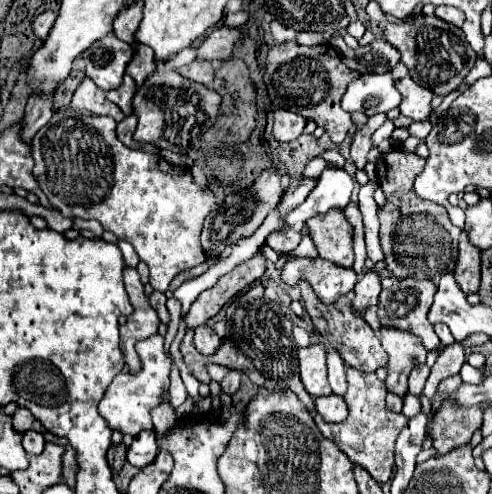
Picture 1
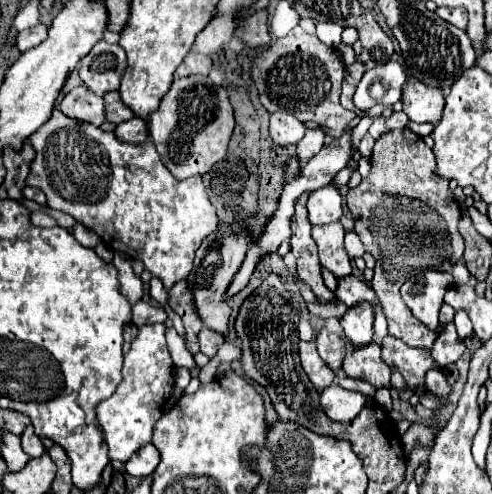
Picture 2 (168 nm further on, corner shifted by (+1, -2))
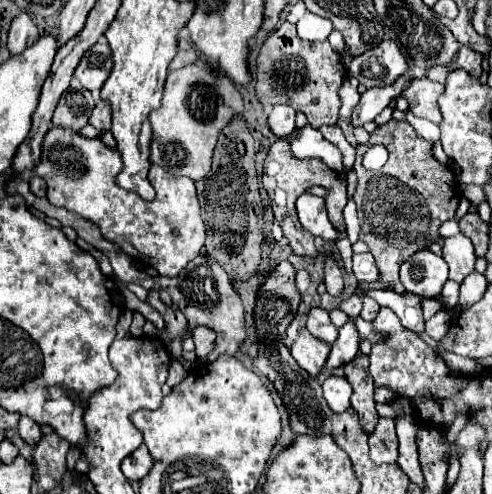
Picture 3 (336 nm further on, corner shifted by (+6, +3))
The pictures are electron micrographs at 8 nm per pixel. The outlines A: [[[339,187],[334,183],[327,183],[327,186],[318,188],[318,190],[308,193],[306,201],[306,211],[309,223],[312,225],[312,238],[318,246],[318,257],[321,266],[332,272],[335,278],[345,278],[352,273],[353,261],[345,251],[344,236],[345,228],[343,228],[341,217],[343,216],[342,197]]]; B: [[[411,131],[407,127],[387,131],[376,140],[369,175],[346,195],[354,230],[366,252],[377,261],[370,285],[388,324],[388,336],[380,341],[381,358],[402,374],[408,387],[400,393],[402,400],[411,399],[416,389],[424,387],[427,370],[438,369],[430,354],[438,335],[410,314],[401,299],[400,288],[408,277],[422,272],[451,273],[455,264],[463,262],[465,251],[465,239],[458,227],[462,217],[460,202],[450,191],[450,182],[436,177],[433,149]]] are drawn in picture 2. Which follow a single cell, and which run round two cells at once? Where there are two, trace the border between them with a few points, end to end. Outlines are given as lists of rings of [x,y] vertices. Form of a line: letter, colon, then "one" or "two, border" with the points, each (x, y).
A: two, border (339, 221), (325, 223), (312, 225)
B: two, border (388, 336), (397, 337), (409, 345), (423, 347), (429, 351)

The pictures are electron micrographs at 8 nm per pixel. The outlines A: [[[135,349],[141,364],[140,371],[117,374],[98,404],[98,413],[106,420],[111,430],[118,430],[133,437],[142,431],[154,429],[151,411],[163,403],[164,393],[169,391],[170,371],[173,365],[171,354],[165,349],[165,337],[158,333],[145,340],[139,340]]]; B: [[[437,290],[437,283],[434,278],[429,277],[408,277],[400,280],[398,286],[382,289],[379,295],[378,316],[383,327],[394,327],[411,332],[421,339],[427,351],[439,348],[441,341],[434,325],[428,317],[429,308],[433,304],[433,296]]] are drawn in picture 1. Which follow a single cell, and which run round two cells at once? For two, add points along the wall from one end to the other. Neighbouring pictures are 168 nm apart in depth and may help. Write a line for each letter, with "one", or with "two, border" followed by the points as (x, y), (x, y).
A: one
B: one

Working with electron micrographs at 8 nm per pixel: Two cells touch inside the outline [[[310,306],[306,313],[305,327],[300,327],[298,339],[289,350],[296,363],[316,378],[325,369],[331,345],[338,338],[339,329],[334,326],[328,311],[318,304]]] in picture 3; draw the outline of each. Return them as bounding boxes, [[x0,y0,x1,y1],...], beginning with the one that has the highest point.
[[305,304,339,344],[290,327,331,378]]

